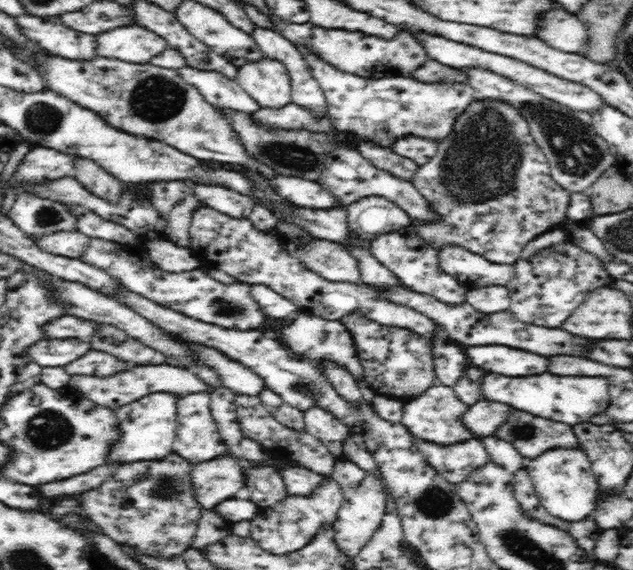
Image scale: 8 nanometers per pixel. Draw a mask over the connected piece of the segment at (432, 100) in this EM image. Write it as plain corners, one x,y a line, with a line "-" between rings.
297,45
303,54
303,61
309,67
311,75
317,79
323,89
327,107
327,116
335,132
353,133
358,139
373,142
382,147
390,147
398,139
404,137
419,137
429,139
429,141
443,141
452,132
453,124
463,110
475,102
477,98
474,88
469,83
431,83
425,84
415,80
413,77
391,77
368,79
357,76
357,74
346,74
338,70
335,66
331,67
327,62
314,54
305,46

